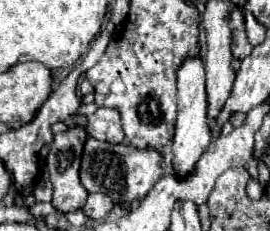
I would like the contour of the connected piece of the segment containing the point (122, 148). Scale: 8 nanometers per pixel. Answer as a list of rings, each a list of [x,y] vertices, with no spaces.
[[[88,137],[82,151],[80,181],[88,193],[106,193],[114,203],[134,203],[148,195],[152,185],[162,177],[164,161],[156,149],[136,149],[132,145],[112,145]]]

